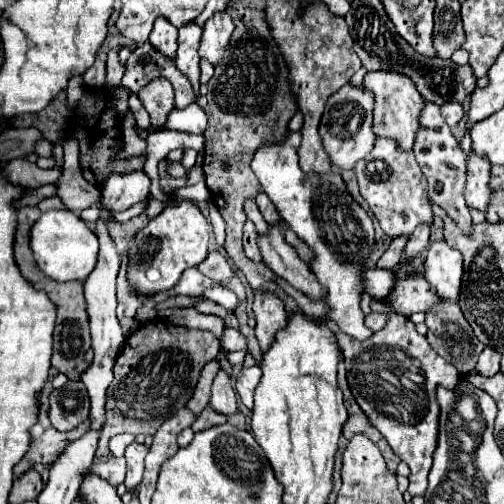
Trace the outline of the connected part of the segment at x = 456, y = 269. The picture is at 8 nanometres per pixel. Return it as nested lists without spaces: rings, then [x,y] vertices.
[[[444,240],[432,242],[424,262],[424,276],[442,300],[458,300],[462,274],[462,254],[450,248]]]

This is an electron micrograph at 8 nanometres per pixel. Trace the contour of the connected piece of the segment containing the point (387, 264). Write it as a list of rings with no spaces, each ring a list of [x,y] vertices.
[[[396,238],[396,240],[392,240],[392,244],[390,244],[390,248],[382,254],[382,258],[378,260],[378,268],[394,268],[398,262],[400,262],[400,258],[402,258],[402,254],[404,254],[404,244],[408,242],[408,238]]]

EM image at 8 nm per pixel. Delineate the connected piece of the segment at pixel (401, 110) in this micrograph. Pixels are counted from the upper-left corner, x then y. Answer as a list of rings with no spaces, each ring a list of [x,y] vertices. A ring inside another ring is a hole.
[[[368,72],[364,76],[362,86],[374,96],[374,122],[372,122],[374,134],[378,138],[394,140],[400,150],[412,150],[416,132],[420,128],[418,116],[424,108],[424,98],[420,96],[412,80],[408,80],[408,76],[398,72],[372,72],[372,74]]]

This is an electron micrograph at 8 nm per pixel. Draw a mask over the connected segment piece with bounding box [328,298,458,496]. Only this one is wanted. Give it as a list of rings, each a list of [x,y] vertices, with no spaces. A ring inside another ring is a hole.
[[[372,298],[370,308],[372,312],[386,312],[388,322],[384,330],[376,332],[368,340],[360,342],[350,338],[330,320],[328,328],[336,334],[336,342],[342,348],[348,384],[358,406],[368,416],[370,424],[376,426],[388,440],[394,454],[398,454],[400,460],[408,464],[408,492],[412,496],[424,496],[428,472],[432,466],[432,452],[438,440],[440,406],[436,400],[436,388],[444,386],[454,390],[458,384],[458,370],[432,350],[426,336],[416,332],[416,326],[410,318],[390,312],[386,302],[378,298]]]

